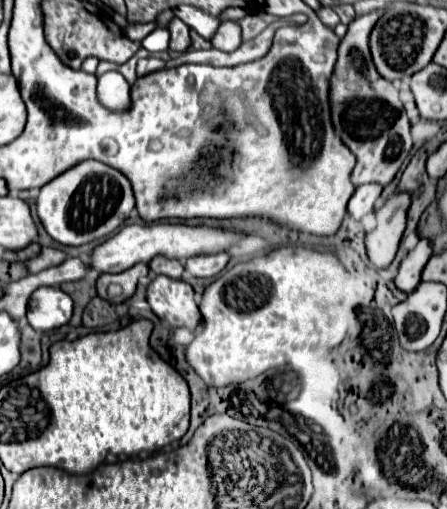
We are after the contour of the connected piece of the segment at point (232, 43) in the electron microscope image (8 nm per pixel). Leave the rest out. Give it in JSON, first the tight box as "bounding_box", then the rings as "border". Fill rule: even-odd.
{"bounding_box":[212,21,242,51],"border":[[[224,21],[212,39],[212,47],[220,51],[234,51],[238,49],[240,43],[242,43],[242,37],[240,37],[240,27],[236,25],[236,21]]]}

